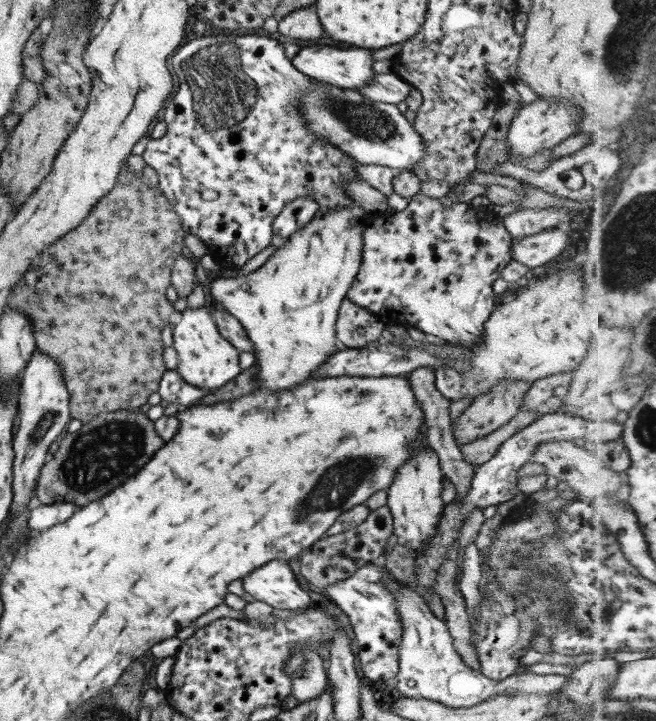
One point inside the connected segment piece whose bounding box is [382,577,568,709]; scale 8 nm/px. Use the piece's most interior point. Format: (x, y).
(428, 668)

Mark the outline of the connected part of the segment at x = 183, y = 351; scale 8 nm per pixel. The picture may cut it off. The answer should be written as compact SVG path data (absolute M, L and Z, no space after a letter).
M206 306L187 308L181 312L179 322L173 326L173 350L176 352L176 373L188 385L211 392L239 374L237 356L240 351L235 349L225 338L218 334L215 321Z

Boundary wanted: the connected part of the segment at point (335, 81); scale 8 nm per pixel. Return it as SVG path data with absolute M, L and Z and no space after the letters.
M303 46L299 47L299 52L291 59L290 64L297 71L303 73L305 76L321 81L334 87L341 87L343 89L356 90L363 88L368 82L372 81L374 77L371 65L372 50L351 48L351 50L341 50L341 48L329 48L329 46Z

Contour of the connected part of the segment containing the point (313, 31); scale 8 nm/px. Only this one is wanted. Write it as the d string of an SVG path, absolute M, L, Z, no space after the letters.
M314 5L298 8L278 20L278 27L275 35L289 36L293 40L313 40L321 38L323 30L319 26L319 21Z

